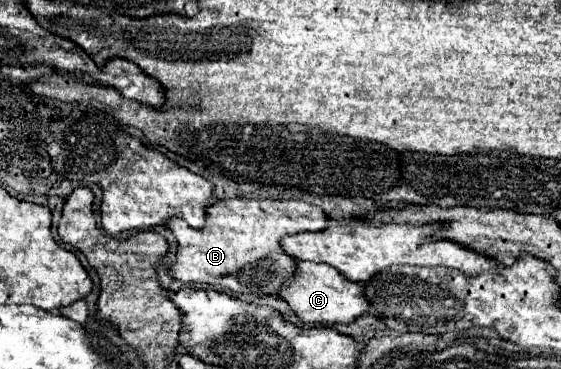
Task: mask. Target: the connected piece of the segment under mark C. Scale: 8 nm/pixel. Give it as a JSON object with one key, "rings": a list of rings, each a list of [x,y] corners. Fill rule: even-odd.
{"rings":[[[298,261],[298,271],[294,271],[294,279],[278,291],[278,297],[284,299],[296,317],[304,323],[350,323],[354,317],[368,311],[370,303],[364,299],[364,287],[358,283],[352,283],[338,275],[338,271],[326,263],[314,263],[314,261]]]}

